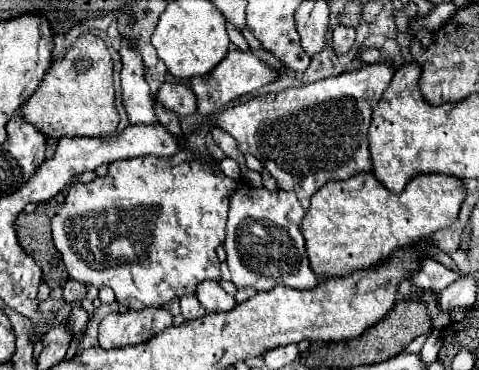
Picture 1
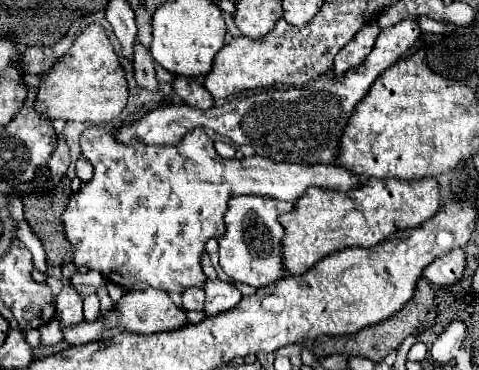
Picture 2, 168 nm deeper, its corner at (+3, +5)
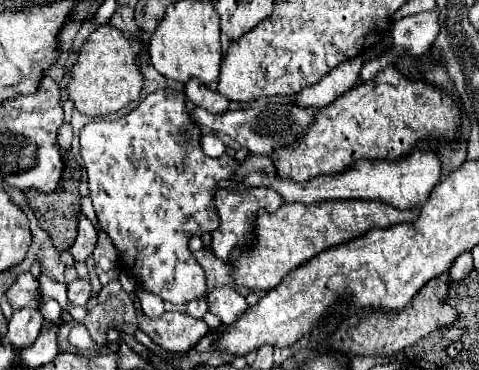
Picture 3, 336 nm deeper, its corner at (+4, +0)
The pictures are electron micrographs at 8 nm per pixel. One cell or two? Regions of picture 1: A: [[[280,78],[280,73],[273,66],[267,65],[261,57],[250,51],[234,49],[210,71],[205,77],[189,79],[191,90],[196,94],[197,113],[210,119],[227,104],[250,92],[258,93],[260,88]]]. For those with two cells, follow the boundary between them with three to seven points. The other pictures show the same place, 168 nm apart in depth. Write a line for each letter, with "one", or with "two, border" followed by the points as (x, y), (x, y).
A: one

